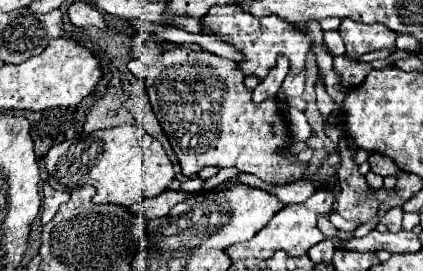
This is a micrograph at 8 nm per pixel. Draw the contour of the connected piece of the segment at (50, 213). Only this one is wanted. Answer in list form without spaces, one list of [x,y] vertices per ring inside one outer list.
[[[48,182],[42,184],[42,194],[44,194],[44,198],[42,198],[42,214],[40,214],[40,220],[42,220],[42,224],[46,224],[46,222],[50,222],[54,218],[58,206],[70,200],[70,194],[68,192],[54,190]]]

